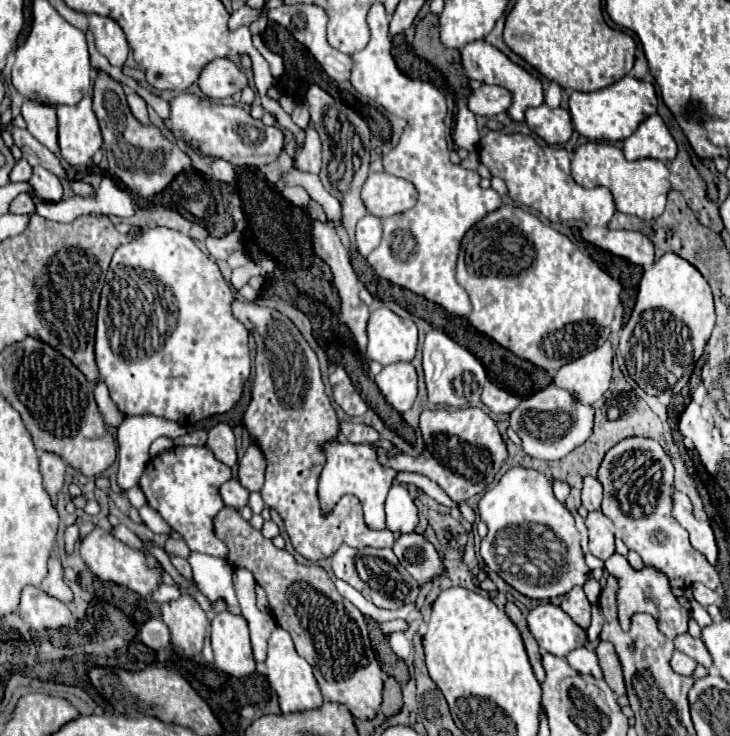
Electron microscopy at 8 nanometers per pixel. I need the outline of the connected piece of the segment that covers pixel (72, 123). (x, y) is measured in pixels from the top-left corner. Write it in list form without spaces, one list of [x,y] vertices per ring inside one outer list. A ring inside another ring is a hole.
[[[86,95],[78,105],[58,107],[58,137],[62,159],[70,167],[90,163],[94,153],[102,147],[102,135],[92,111],[90,95]]]

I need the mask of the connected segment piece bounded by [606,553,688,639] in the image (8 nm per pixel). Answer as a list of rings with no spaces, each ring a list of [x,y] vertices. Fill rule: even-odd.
[[[614,553],[606,561],[606,569],[608,569],[610,575],[618,577],[618,583],[620,583],[620,589],[618,589],[618,617],[620,617],[620,623],[622,623],[624,631],[630,627],[630,617],[634,613],[650,613],[658,621],[658,629],[670,639],[688,631],[688,611],[672,595],[666,577],[658,569],[644,565],[640,571],[634,571],[630,567],[630,563],[626,561],[626,557],[622,557],[618,553]]]

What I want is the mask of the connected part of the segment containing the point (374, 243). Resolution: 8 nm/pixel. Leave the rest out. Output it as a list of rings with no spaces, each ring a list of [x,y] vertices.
[[[366,215],[358,221],[356,225],[356,247],[360,251],[360,255],[368,255],[372,249],[378,247],[382,237],[382,219],[374,217],[374,215]]]

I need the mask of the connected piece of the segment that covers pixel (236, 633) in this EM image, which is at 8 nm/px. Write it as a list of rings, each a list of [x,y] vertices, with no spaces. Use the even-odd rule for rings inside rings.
[[[222,611],[212,619],[210,633],[216,669],[236,679],[248,677],[256,671],[248,623],[244,617]]]

